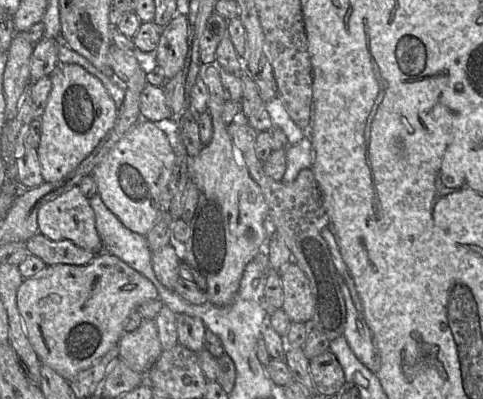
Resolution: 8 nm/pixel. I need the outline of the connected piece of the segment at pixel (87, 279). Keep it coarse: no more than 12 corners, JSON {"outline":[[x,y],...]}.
{"outline":[[108,252],[22,281],[41,364],[70,381],[154,284]]}

